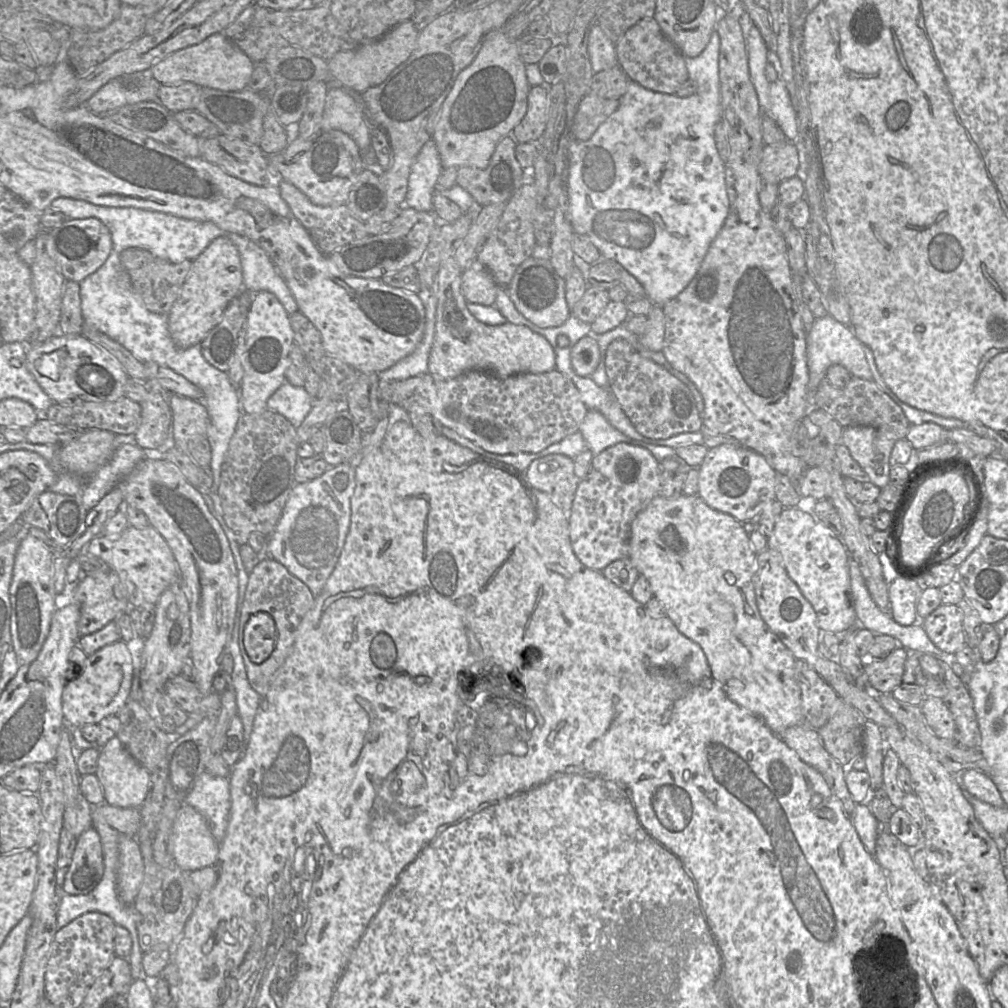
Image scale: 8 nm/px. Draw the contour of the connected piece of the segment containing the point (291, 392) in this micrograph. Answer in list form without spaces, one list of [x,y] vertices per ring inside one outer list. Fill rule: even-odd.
[[[282,384],[268,399],[267,409],[283,415],[296,429],[313,407],[313,398],[304,387]]]

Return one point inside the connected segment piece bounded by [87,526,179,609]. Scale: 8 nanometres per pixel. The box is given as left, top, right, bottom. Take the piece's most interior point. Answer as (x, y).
(142, 558)

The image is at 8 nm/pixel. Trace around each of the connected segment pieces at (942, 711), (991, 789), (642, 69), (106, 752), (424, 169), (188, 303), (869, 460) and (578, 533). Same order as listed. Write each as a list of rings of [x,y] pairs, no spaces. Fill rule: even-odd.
[[[925,697],[920,708],[934,734],[944,739],[956,741],[955,720],[944,700],[937,697]]]
[[[968,769],[958,775],[958,777],[962,789],[969,794],[994,807],[1005,806],[997,786],[988,774]]]
[[[654,17],[644,18],[628,29],[616,43],[616,55],[619,67],[626,73],[629,80],[653,92],[675,95],[680,86],[689,80],[685,57],[663,33]]]
[[[117,736],[100,748],[95,775],[103,789],[105,802],[119,808],[138,809],[147,796],[151,782],[151,773],[128,753]]]
[[[429,139],[410,168],[403,205],[420,212],[432,211],[432,196],[442,169],[436,144]]]
[[[225,236],[215,238],[206,249],[192,261],[189,274],[180,295],[168,314],[168,328],[174,344],[186,349],[200,344],[221,320],[228,305],[243,291],[242,266],[236,246]]]
[[[869,426],[845,427],[841,444],[868,475],[868,481],[879,488],[889,483],[889,458],[897,440],[889,433]]]
[[[618,443],[594,456],[585,478],[579,482],[568,515],[568,536],[578,560],[588,569],[600,572],[613,561],[628,557],[630,533],[637,515],[657,495],[660,489],[661,464],[651,452],[630,443]]]

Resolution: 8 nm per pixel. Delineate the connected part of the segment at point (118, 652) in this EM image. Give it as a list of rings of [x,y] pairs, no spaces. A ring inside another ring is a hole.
[[[123,640],[106,645],[88,655],[84,672],[66,683],[62,709],[66,723],[81,728],[99,724],[107,716],[118,715],[130,699],[133,680],[132,655]]]

